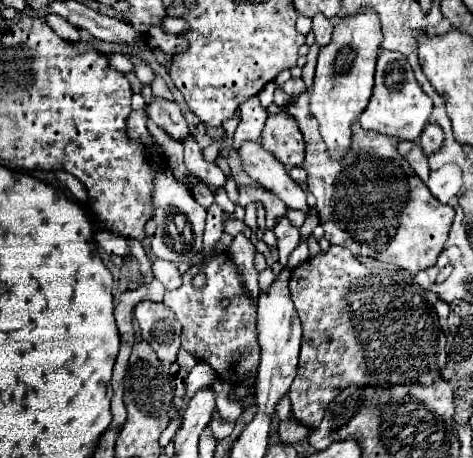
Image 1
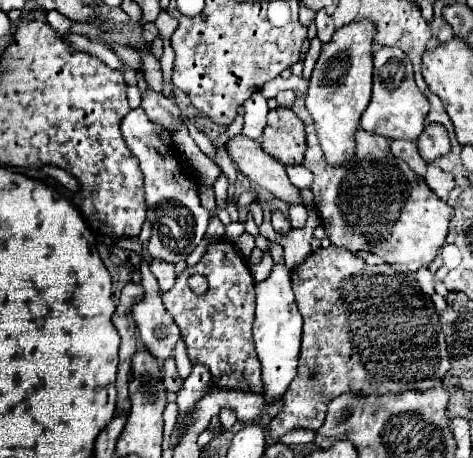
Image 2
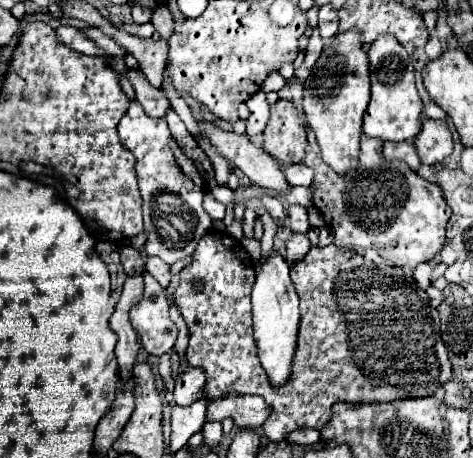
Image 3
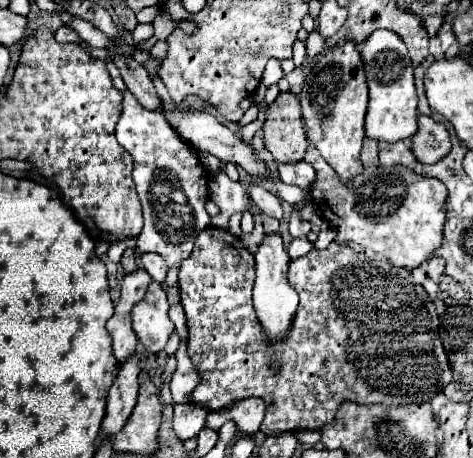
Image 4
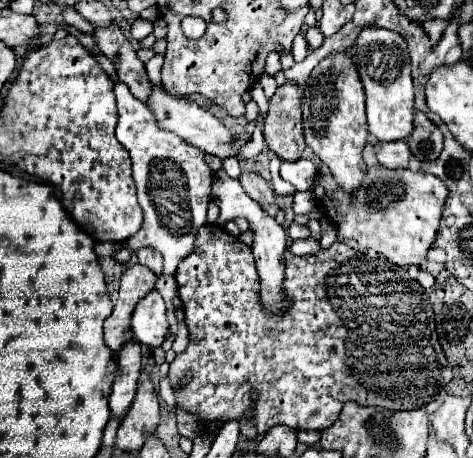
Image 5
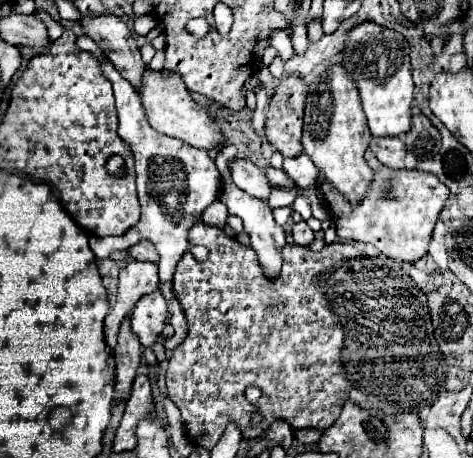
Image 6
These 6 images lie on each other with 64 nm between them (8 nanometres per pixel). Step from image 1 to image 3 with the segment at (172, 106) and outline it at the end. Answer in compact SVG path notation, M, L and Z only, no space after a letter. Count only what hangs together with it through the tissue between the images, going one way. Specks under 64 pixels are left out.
M130 70L130 82L134 84L136 90L136 100L142 104L144 112L152 118L166 118L166 112L170 110L170 102L164 96L162 90L154 88L142 72Z

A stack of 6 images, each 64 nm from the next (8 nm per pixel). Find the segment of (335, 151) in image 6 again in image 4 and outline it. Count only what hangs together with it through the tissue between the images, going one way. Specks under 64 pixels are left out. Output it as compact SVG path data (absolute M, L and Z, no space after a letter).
M342 40L330 50L326 48L312 72L304 80L302 94L298 96L302 104L302 116L306 120L308 140L320 150L322 158L336 170L342 182L348 182L362 172L360 148L364 140L364 114L368 104L368 84L364 74L364 62L356 44Z

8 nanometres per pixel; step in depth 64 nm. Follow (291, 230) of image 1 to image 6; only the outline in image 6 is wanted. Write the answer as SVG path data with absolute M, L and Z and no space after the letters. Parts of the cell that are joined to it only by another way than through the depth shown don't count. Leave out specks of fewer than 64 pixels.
M238 158L230 166L230 174L232 174L232 180L236 182L238 188L242 188L244 192L248 192L260 200L268 200L270 184L268 184L266 176L262 174L262 170L256 168L252 162Z

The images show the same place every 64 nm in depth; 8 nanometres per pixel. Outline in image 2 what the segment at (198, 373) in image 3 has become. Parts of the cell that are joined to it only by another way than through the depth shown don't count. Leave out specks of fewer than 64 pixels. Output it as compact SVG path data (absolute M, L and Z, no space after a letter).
M196 364L190 372L190 376L184 380L182 390L178 392L178 412L180 416L188 412L188 408L192 408L192 404L196 400L200 400L200 396L206 396L212 388L212 374L208 370L208 366L204 364Z

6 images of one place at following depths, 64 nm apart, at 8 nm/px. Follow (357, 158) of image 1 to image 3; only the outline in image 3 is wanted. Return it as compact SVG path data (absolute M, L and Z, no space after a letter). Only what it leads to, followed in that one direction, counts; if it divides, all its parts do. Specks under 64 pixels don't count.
M308 128L304 164L314 170L314 182L310 186L314 206L326 226L334 232L336 246L344 246L348 250L374 248L384 260L408 270L414 270L420 262L432 260L442 250L452 210L446 206L440 186L436 188L436 184L420 178L400 160L384 160L380 138L368 138L362 134L360 166L340 176L322 160L320 146Z

